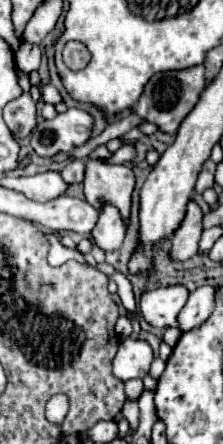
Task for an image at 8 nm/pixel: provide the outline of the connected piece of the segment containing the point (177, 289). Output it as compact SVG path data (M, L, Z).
M167 286L157 288L153 292L145 292L141 296L141 316L157 328L177 326L177 316L185 306L189 290L183 286Z

